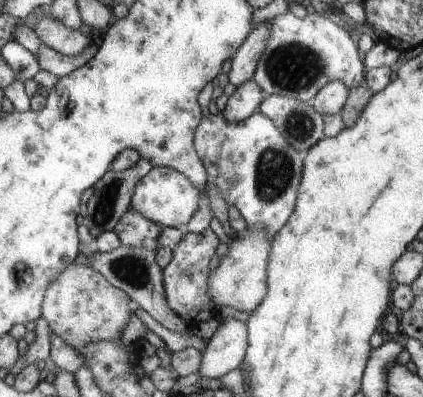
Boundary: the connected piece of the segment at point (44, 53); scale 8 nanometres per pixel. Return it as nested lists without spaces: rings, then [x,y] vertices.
[[[42,43],[35,53],[35,58],[41,70],[48,71],[60,78],[87,64],[97,54],[97,48],[97,45],[94,44],[82,52],[82,55],[70,57],[62,55]]]

